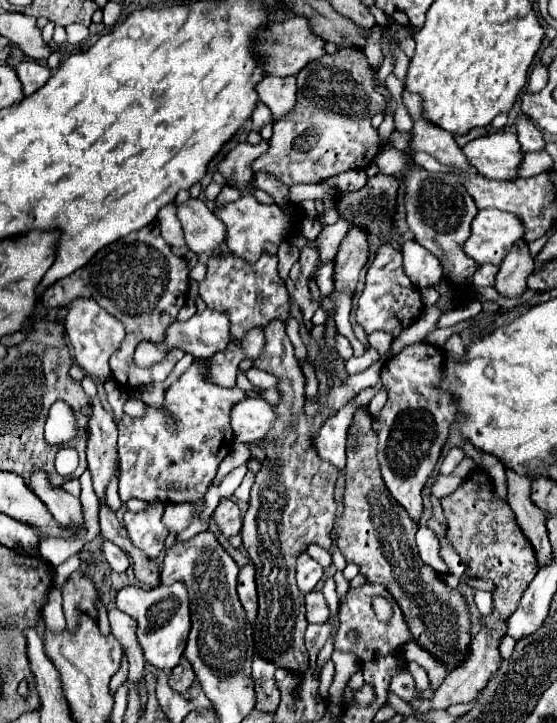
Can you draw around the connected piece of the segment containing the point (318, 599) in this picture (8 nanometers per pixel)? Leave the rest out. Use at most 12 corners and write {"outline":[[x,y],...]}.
{"outline":[[319,590],[305,596],[307,622],[325,624],[329,608]]}

